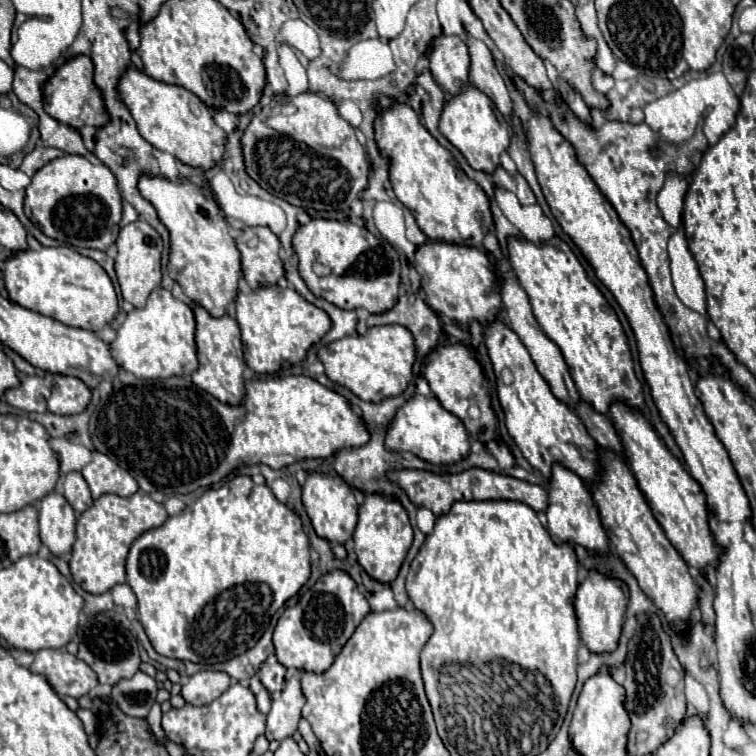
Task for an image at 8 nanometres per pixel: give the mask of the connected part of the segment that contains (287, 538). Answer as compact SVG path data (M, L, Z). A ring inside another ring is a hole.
M237 476L229 482L225 482L221 488L217 490L207 490L203 492L191 506L187 506L179 516L171 516L167 518L167 522L159 528L147 530L145 534L141 534L127 556L127 584L133 588L137 602L139 602L139 622L143 624L153 648L157 654L161 656L169 656L169 658L177 658L177 660L189 660L195 664L219 664L225 660L231 660L235 656L245 654L249 648L253 648L257 644L257 640L263 636L263 632L267 630L271 616L291 598L299 592L299 588L309 580L311 574L311 564L309 564L309 538L303 532L301 520L295 512L291 512L285 504L281 504L273 492L269 490L269 486L261 484L253 484L249 476Z

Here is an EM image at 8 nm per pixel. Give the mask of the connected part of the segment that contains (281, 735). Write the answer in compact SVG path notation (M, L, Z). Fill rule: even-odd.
M295 672L281 696L273 702L269 714L267 714L267 736L269 740L285 740L289 736L293 736L293 732L297 730L297 724L301 720L301 708L305 704L305 698L301 694L301 686L299 686L299 672Z

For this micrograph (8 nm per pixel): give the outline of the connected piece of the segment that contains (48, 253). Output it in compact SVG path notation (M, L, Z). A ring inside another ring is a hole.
M59 246L17 252L5 262L5 288L9 298L23 308L59 320L65 326L75 326L99 332L111 324L119 312L119 300L109 274L91 258Z

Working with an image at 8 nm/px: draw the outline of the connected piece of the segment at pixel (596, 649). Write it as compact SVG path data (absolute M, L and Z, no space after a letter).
M589 572L575 596L575 612L579 624L581 642L593 654L607 654L617 648L621 636L621 624L627 606L627 590L619 580L609 580L597 572Z

